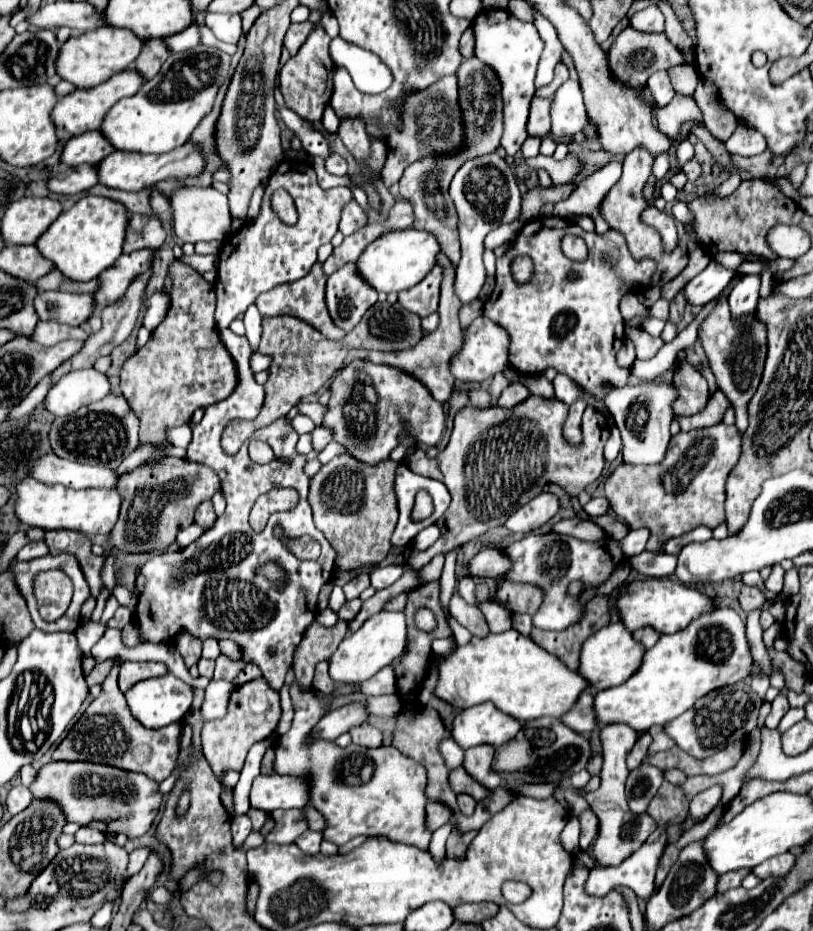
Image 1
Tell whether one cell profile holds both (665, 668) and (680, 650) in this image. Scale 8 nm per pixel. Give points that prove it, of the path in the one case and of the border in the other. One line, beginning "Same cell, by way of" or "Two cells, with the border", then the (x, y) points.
Same cell, by way of (674, 659)

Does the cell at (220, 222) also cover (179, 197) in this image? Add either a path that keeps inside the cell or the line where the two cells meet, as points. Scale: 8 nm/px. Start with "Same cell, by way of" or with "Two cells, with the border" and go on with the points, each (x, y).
Same cell, by way of (200, 204)

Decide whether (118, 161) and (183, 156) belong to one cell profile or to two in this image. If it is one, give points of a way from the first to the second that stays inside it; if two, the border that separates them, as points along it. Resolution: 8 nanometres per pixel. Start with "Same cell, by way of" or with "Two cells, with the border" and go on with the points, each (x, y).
Same cell, by way of (148, 168)

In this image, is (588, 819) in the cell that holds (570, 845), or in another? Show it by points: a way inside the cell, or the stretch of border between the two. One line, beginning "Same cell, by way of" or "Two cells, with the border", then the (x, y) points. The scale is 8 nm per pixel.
Two cells, with the border (577, 817), (581, 825), (581, 831), (579, 834), (579, 846), (581, 851)

